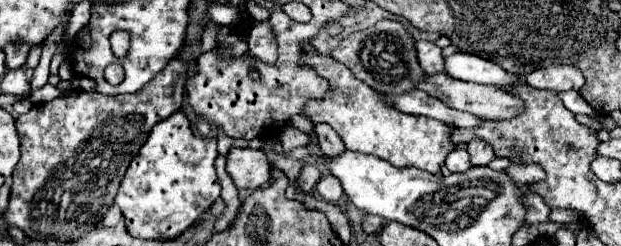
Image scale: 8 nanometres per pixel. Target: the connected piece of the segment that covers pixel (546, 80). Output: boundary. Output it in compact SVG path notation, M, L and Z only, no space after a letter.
M552 65L544 69L536 69L526 75L526 83L534 89L546 89L546 91L578 91L584 85L584 75L580 69L572 65Z

